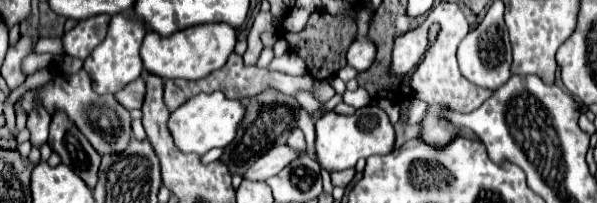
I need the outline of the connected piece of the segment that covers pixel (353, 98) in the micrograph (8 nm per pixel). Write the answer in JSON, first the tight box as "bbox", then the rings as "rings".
{"bbox":[342,87,370,109],"rings":[[[358,87],[356,91],[344,91],[342,101],[350,103],[350,105],[354,105],[354,107],[358,109],[358,107],[364,107],[364,105],[368,105],[368,103],[370,103],[370,95],[366,93],[366,89]]]}

